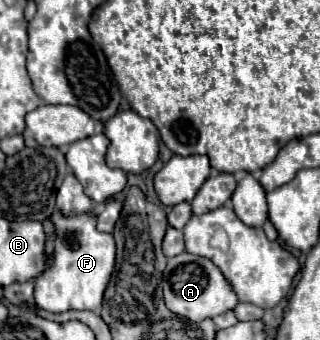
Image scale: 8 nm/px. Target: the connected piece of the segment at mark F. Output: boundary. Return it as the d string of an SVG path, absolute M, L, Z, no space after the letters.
M54 212L50 220L56 224L56 248L50 268L34 282L34 300L38 308L48 312L66 310L100 310L102 296L110 274L114 270L116 246L112 234L96 230L94 214L80 214L64 218Z

